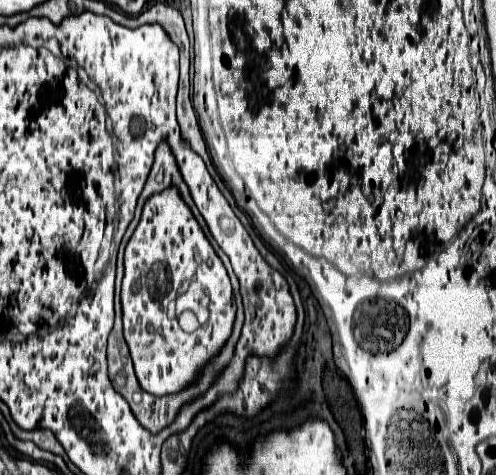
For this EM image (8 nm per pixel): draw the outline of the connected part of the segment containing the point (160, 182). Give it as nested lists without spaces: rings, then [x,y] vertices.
[[[161,143],[159,149],[155,151],[155,163],[153,163],[153,169],[149,173],[149,179],[147,179],[147,183],[143,187],[143,193],[141,193],[139,201],[137,201],[135,211],[137,209],[141,211],[143,205],[145,205],[145,201],[149,197],[153,197],[155,193],[161,193],[161,191],[165,191],[169,187],[177,187],[177,191],[181,195],[183,193],[189,193],[187,191],[187,185],[181,179],[181,173],[179,173],[179,169],[175,165],[175,159],[173,159],[169,147],[165,143]]]

